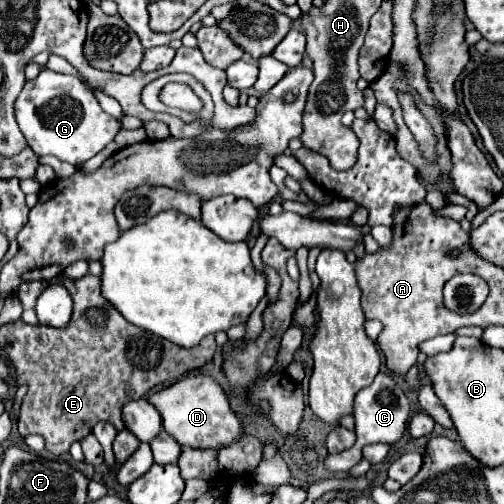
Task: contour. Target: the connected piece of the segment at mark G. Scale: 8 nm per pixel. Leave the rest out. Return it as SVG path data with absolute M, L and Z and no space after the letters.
M45 68L35 80L27 80L15 100L15 120L37 156L55 156L69 164L81 164L101 152L117 132L121 120L103 112L95 94L77 76Z

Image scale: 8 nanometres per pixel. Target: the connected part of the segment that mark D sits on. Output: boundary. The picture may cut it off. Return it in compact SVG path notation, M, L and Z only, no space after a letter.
M211 376L181 378L173 386L153 394L149 400L161 412L163 428L179 444L189 448L215 448L219 444L231 444L241 430L241 422L231 410L227 394Z

